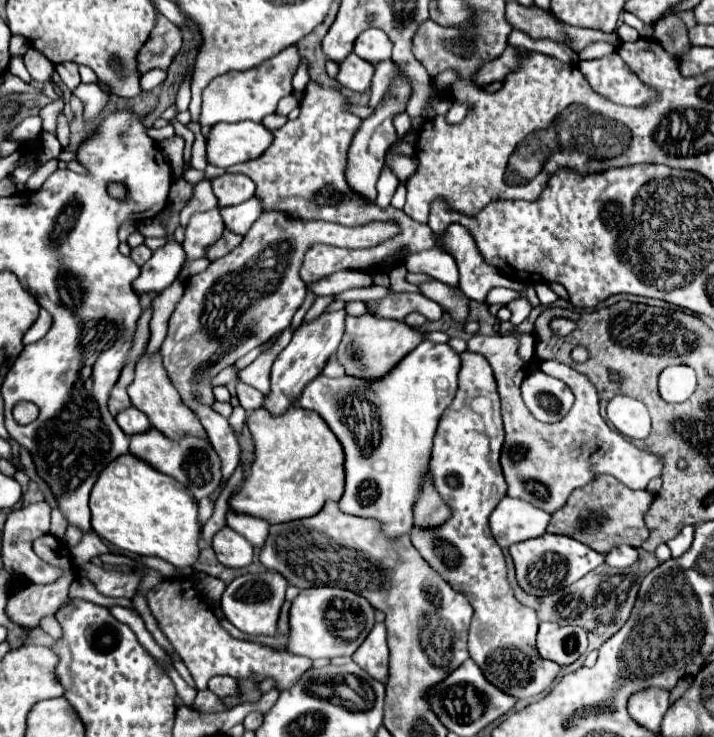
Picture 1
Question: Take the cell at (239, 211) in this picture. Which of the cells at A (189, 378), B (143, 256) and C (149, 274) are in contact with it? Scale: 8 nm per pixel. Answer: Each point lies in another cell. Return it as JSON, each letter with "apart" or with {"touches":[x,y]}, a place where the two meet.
{"A":{"touches":[253,223]},"B":"apart","C":"apart"}

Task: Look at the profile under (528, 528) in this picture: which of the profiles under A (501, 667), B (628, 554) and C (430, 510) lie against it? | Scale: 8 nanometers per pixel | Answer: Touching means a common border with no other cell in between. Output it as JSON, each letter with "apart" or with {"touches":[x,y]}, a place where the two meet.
{"A":{"touches":[490,527]},"B":"apart","C":"apart"}

